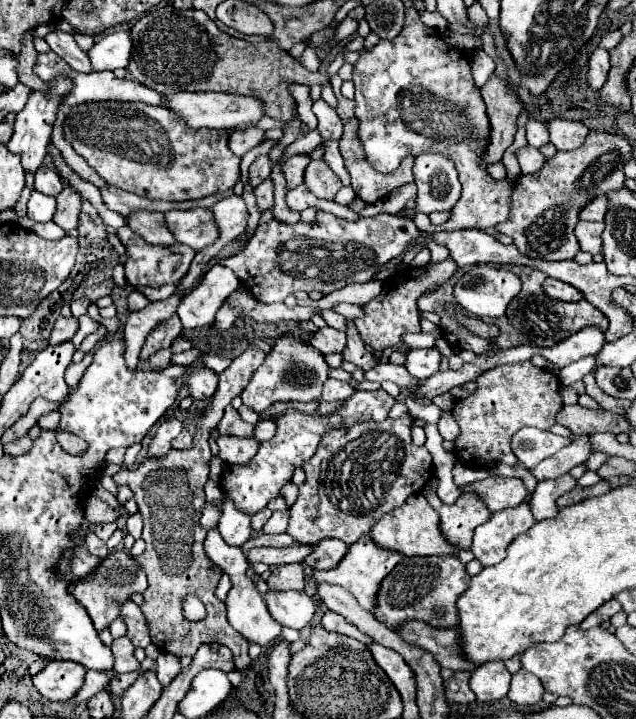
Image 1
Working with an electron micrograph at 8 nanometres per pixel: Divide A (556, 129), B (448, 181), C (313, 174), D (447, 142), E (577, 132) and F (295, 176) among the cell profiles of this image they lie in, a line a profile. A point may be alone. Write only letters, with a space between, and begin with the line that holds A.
A E
B
C
D
F

